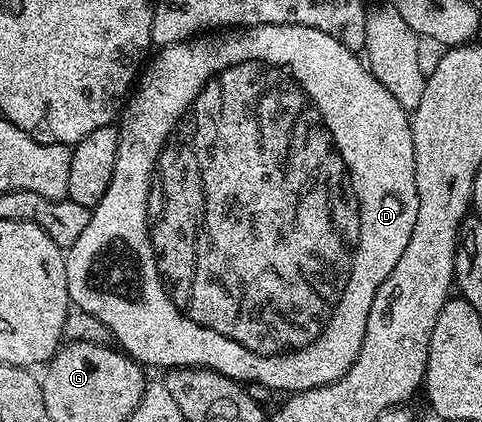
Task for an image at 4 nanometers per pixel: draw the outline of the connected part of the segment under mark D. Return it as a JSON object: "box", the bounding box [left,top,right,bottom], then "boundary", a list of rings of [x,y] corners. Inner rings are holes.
{"box":[64,24,418,394],"boundary":[[[258,24],[254,28],[228,30],[223,34],[201,34],[191,40],[171,44],[168,48],[160,48],[157,53],[156,57],[153,55],[147,61],[146,67],[139,73],[138,83],[131,89],[122,109],[122,115],[119,117],[120,141],[118,162],[114,162],[114,178],[110,178],[110,186],[106,186],[106,194],[102,194],[102,202],[98,202],[96,207],[91,209],[92,217],[86,230],[82,230],[78,242],[74,242],[74,246],[67,249],[64,261],[69,301],[75,307],[86,310],[86,314],[94,314],[94,318],[101,320],[112,331],[112,340],[137,364],[147,366],[149,369],[150,367],[160,368],[159,370],[206,368],[209,372],[241,381],[245,385],[261,384],[275,391],[277,388],[278,391],[284,392],[283,394],[305,392],[342,378],[342,374],[350,370],[354,358],[358,358],[358,350],[362,350],[362,338],[366,338],[366,318],[370,314],[374,294],[378,294],[378,286],[386,282],[390,270],[394,270],[398,258],[402,258],[402,250],[406,250],[406,242],[410,242],[410,234],[414,234],[414,218],[418,218],[418,190],[414,182],[414,142],[409,113],[398,102],[398,98],[394,98],[394,94],[390,94],[390,90],[386,90],[386,86],[382,86],[378,78],[374,78],[367,63],[357,53],[342,46],[342,42],[330,38],[330,34],[322,34],[322,30],[314,30],[306,26]],[[272,68],[284,68],[285,74],[294,83],[300,84],[304,92],[272,92]]]}

